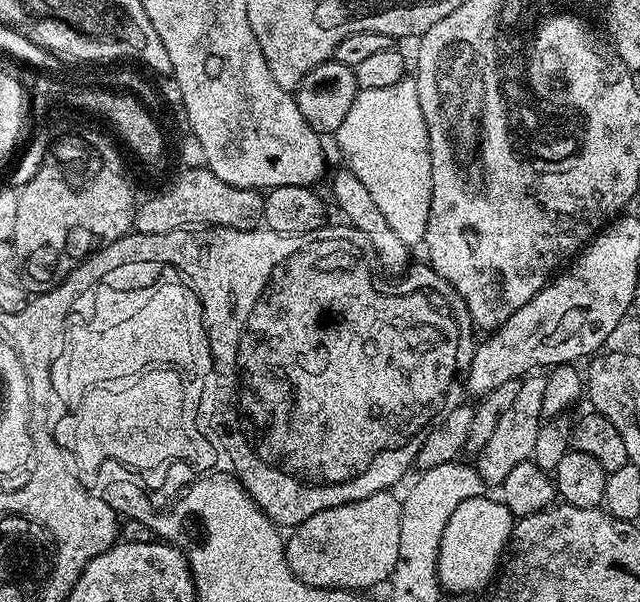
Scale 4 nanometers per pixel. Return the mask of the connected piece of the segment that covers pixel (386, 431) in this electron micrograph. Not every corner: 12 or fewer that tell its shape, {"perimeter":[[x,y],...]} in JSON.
{"perimeter":[[349,226],[133,230],[273,524],[393,489],[476,325]]}

